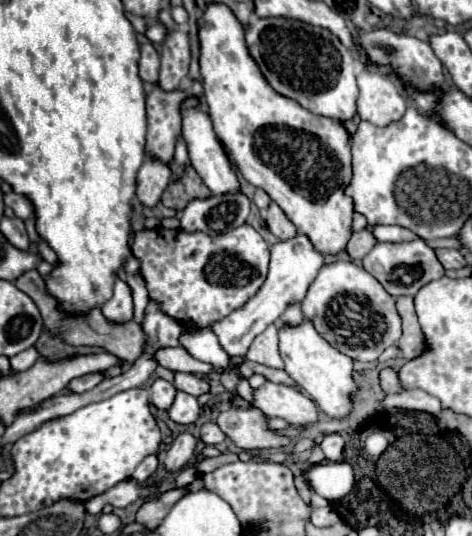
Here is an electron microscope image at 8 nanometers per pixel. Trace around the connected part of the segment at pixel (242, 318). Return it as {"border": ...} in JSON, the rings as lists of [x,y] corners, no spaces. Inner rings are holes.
{"border":[[[298,235],[292,241],[280,241],[280,243],[272,245],[268,277],[262,283],[262,287],[258,289],[258,293],[254,297],[250,297],[242,307],[234,309],[228,317],[214,321],[210,325],[210,331],[218,337],[220,347],[230,357],[246,355],[246,351],[252,345],[256,335],[260,335],[268,325],[272,325],[276,321],[276,317],[280,317],[280,313],[284,313],[284,309],[292,301],[304,299],[310,283],[314,281],[314,277],[318,275],[322,265],[324,265],[324,255],[316,253],[316,249],[312,249],[312,243],[304,235]]]}

